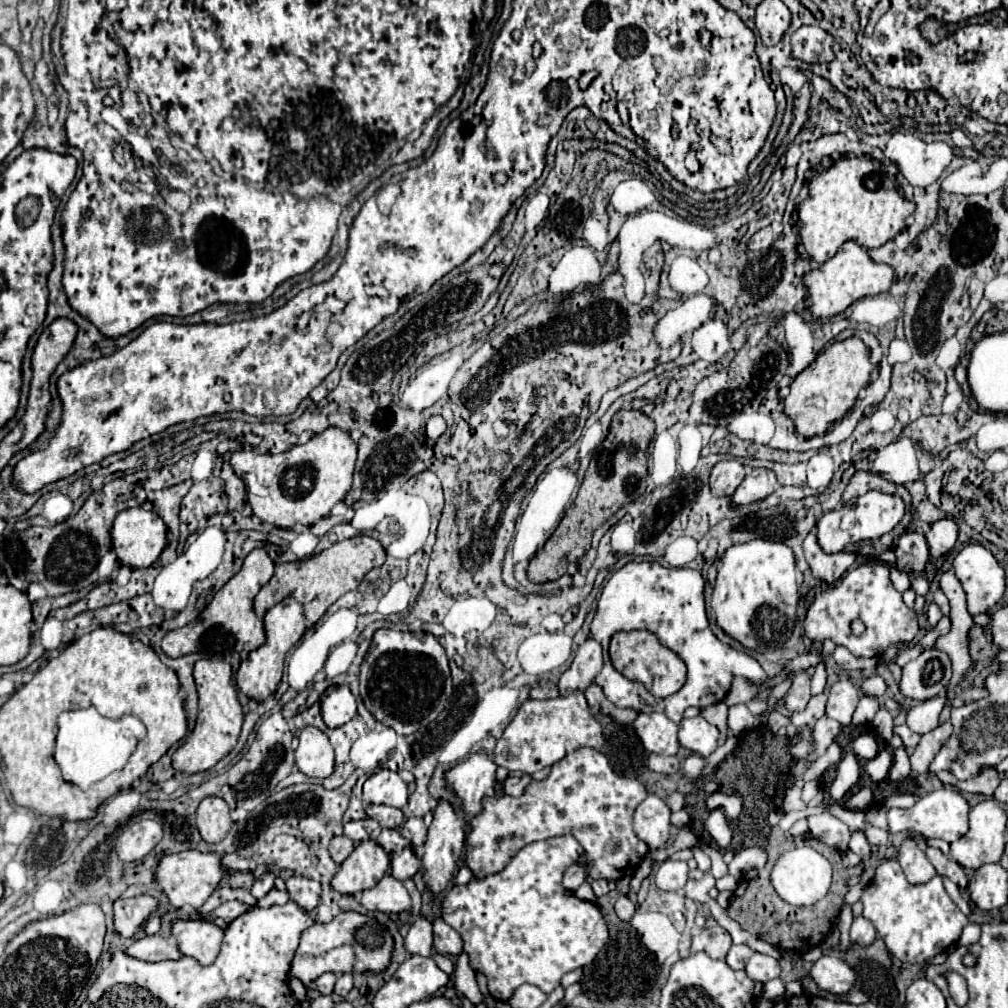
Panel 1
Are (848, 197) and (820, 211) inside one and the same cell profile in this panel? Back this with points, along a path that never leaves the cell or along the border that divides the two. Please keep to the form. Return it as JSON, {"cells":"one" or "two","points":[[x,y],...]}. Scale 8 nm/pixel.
{"cells":"one","points":[[832,208]]}

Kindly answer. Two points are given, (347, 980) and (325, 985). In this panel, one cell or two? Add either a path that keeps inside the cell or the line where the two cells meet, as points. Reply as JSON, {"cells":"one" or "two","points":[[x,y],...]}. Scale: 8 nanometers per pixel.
{"cells":"two","points":[[334,992],[335,983],[338,979],[338,974]]}

